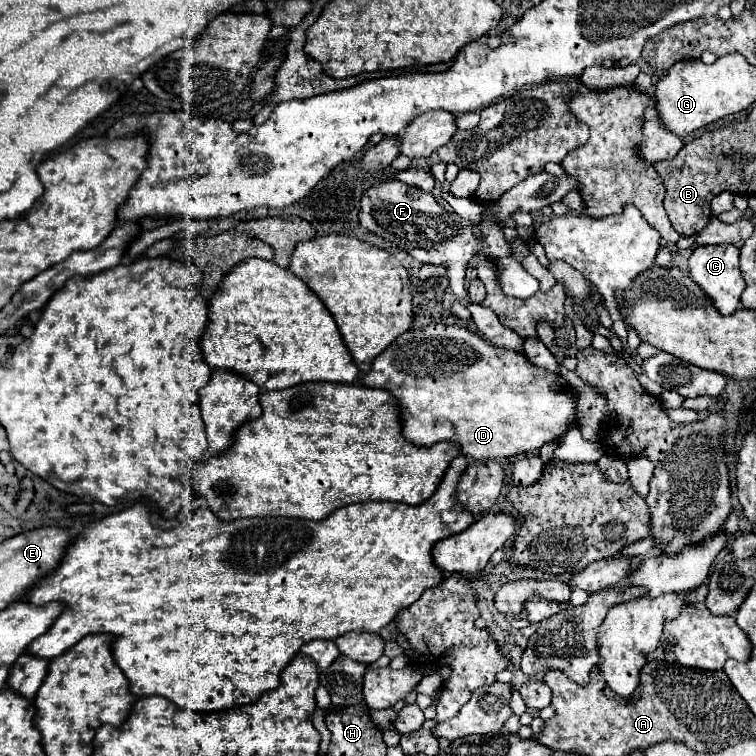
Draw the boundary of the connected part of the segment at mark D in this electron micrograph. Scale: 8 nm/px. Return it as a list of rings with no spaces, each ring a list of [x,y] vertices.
[[[432,323],[424,329],[410,329],[376,359],[382,359],[382,365],[372,365],[358,383],[370,389],[384,389],[396,397],[402,413],[402,435],[414,445],[430,447],[438,441],[448,441],[456,443],[462,455],[476,461],[502,459],[538,451],[542,445],[560,439],[576,423],[576,395],[560,375],[538,369],[522,353],[498,349],[458,325]]]

